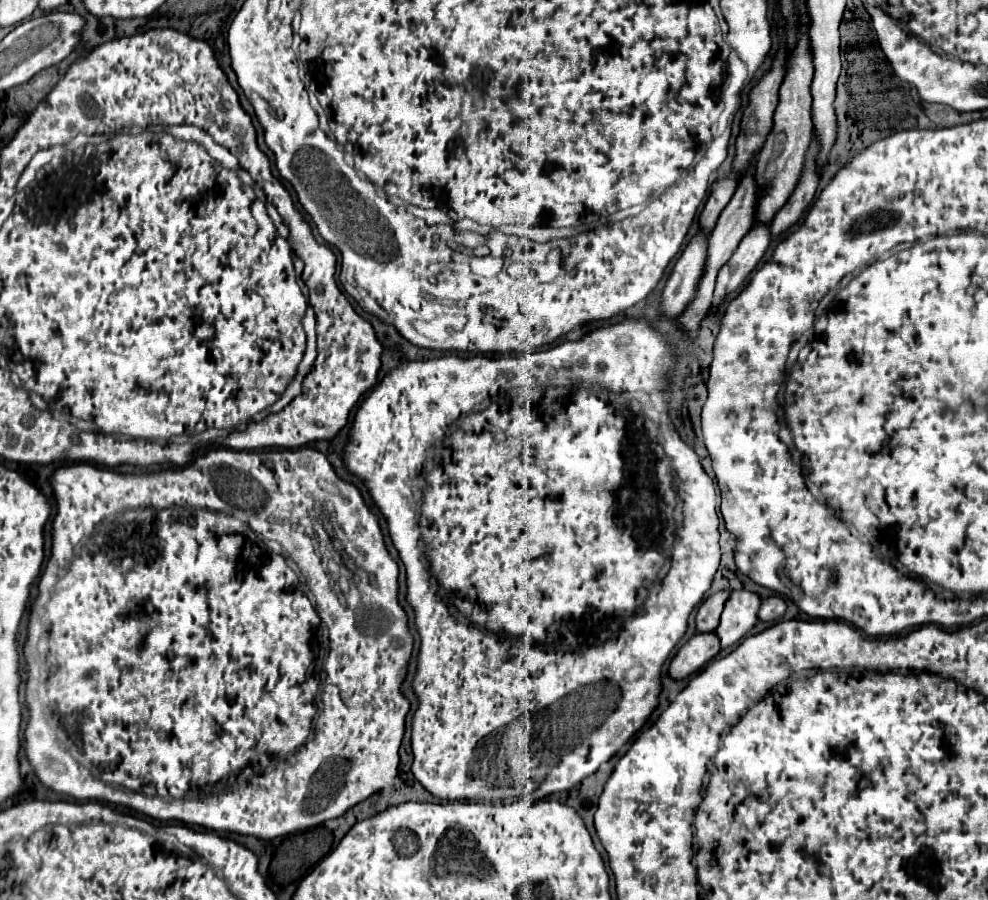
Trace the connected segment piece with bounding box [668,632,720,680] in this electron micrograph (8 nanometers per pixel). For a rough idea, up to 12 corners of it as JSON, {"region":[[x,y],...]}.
{"region":[[714,632],[694,634],[672,658],[668,674],[682,680],[720,652]]}

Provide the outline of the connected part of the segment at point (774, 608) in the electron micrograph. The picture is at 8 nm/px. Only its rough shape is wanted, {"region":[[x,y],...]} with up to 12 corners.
{"region":[[780,596],[762,600],[758,620],[776,622],[784,616],[786,604]]}

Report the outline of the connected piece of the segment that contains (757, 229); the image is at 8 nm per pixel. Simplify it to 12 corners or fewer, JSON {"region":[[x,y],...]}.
{"region":[[754,226],[718,272],[712,310],[744,284],[770,244]]}

